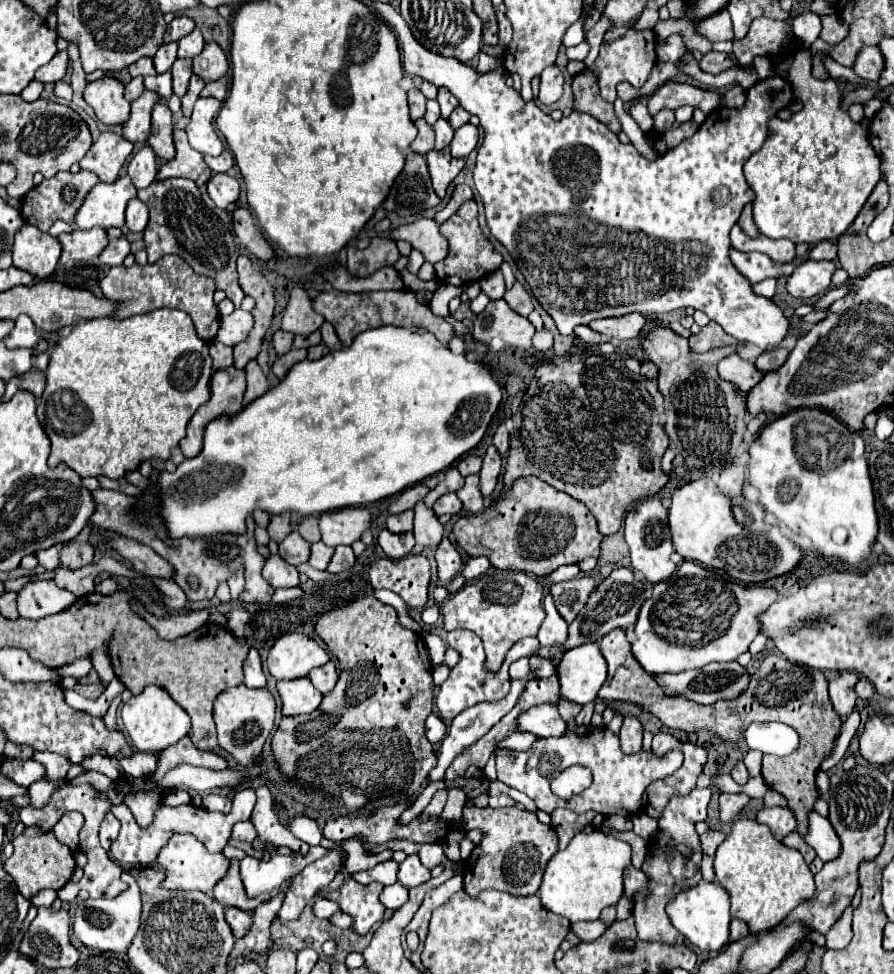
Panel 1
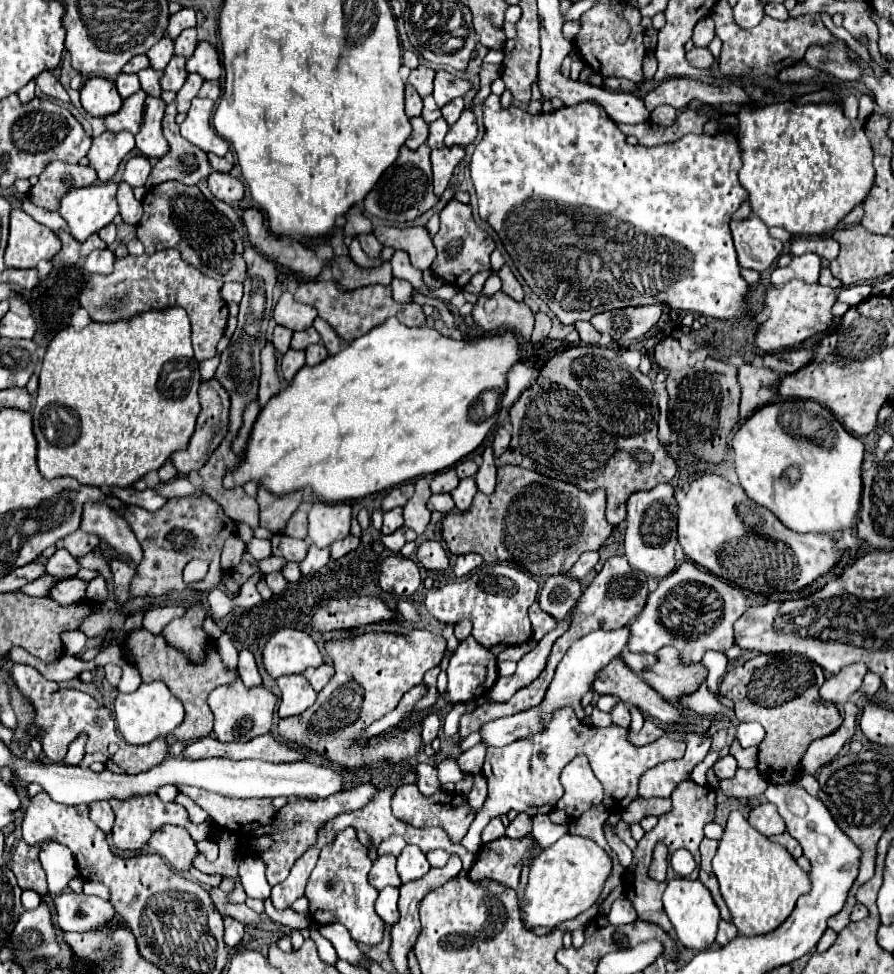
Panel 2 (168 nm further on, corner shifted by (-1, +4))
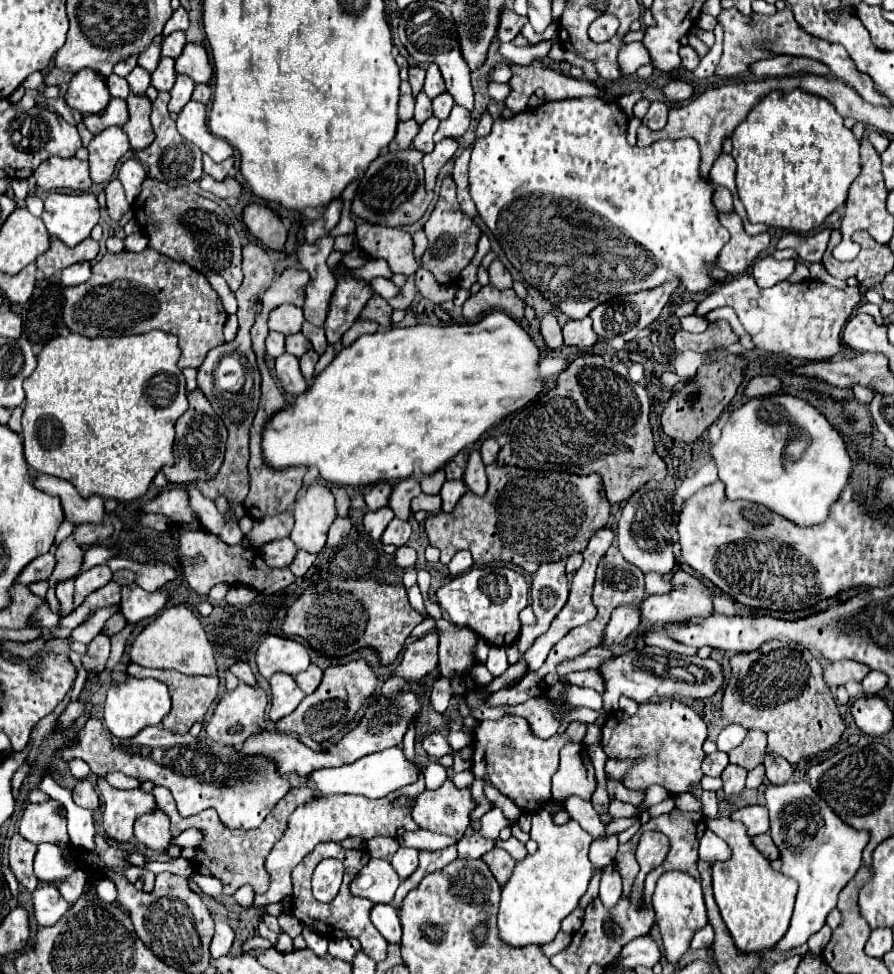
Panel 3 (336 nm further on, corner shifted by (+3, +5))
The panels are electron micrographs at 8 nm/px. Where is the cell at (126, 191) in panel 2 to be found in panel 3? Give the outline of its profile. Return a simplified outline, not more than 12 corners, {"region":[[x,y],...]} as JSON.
{"region":[[112,179],[106,185],[108,215],[120,221],[132,211],[122,183]]}

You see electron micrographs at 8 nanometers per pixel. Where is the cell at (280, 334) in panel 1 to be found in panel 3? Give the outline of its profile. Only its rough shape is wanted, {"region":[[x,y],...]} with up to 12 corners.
{"region":[[270,331],[266,355],[280,357],[284,353],[284,335]]}

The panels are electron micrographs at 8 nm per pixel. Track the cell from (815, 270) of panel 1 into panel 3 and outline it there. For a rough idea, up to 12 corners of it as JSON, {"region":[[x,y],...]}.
{"region":[[764,257],[754,263],[758,287],[772,287],[788,279],[796,259]]}

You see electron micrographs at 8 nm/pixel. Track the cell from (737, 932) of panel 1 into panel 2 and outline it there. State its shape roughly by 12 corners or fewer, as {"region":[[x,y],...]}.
{"region":[[720,920],[716,944],[724,946],[738,936],[736,926]]}

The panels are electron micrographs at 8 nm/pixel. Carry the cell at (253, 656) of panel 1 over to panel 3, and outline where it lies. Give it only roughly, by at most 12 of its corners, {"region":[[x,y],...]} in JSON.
{"region":[[246,661],[230,667],[242,683],[256,685],[256,677]]}

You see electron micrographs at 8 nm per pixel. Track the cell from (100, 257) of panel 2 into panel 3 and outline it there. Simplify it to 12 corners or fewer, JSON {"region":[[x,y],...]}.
{"region":[[90,261],[62,271],[62,285],[78,285],[92,275]]}

